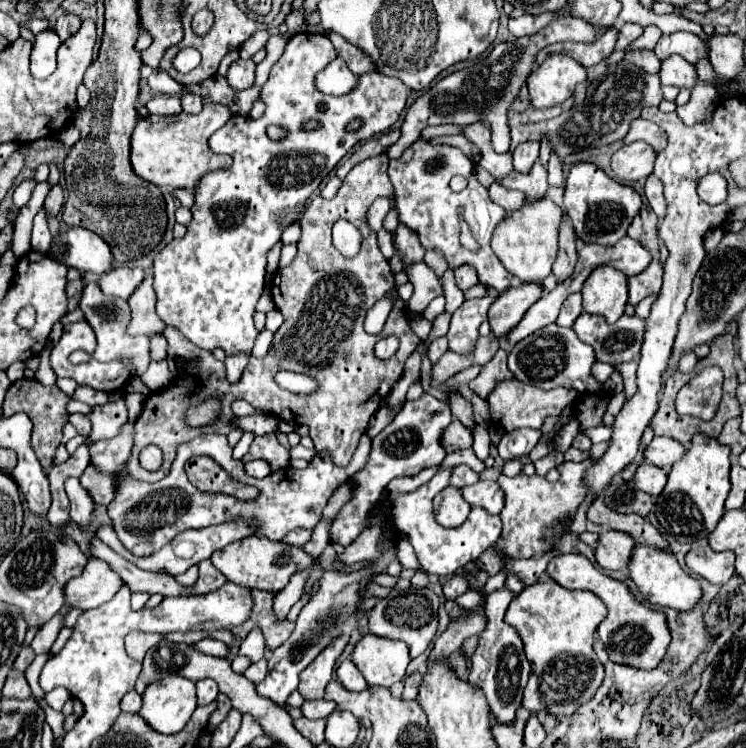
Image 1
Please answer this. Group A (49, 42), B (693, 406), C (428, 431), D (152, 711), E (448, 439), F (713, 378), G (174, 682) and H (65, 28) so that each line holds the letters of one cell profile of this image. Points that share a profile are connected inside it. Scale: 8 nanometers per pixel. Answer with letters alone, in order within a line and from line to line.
A
B F
C
D G
E
H

